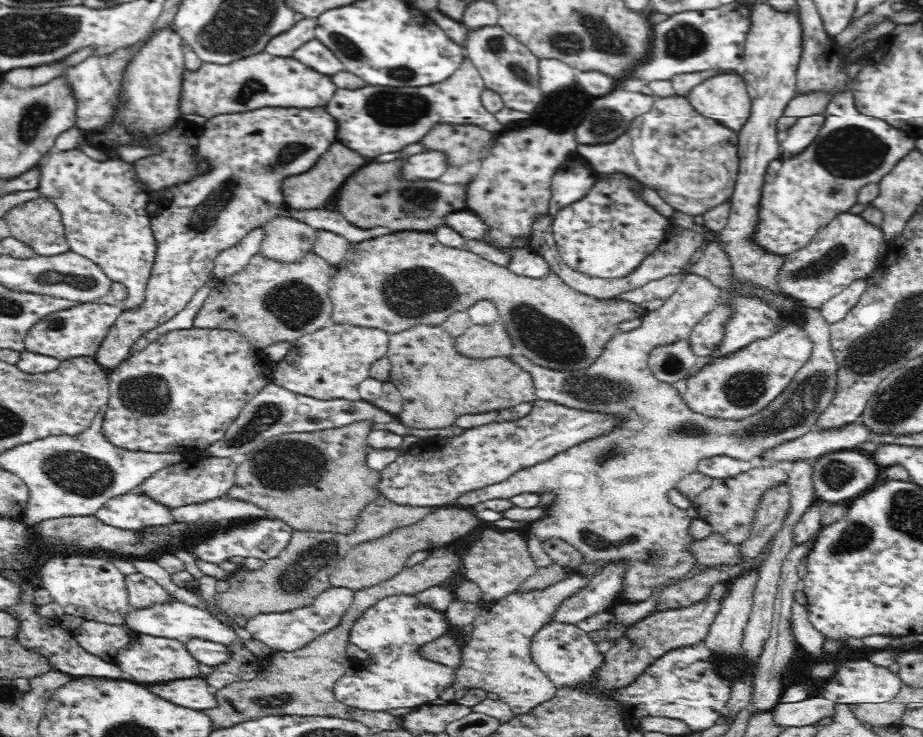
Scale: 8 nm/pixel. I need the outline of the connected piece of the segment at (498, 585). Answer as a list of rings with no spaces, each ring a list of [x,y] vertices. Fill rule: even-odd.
[[[488,526],[462,556],[461,572],[471,582],[476,583],[483,592],[481,601],[486,604],[504,599],[507,594],[514,593],[521,582],[532,576],[537,570],[534,559],[528,551],[526,532]]]

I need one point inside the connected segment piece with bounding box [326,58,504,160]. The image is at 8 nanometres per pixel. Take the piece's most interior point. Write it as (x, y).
(373, 120)

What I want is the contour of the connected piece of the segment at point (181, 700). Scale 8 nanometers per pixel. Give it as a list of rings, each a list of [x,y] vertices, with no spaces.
[[[202,677],[169,681],[168,684],[146,686],[154,695],[160,696],[180,707],[208,711],[218,706],[215,693],[210,692]]]

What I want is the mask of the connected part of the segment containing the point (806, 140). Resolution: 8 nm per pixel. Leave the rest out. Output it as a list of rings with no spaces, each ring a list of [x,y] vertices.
[[[806,116],[797,118],[790,128],[778,134],[778,141],[781,145],[780,156],[795,156],[796,153],[804,152],[812,141],[818,136],[825,116]]]

